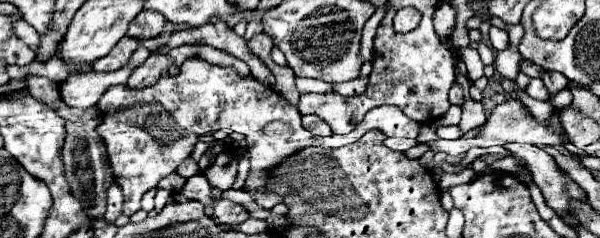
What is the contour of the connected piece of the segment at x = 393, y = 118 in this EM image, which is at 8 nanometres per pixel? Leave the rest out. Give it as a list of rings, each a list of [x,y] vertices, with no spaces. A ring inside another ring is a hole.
[[[191,57],[181,65],[181,73],[175,77],[161,77],[155,85],[145,87],[145,89],[131,89],[127,85],[113,85],[109,87],[97,107],[103,111],[103,123],[99,125],[99,137],[105,143],[107,149],[107,159],[109,165],[113,169],[113,177],[115,183],[121,187],[125,203],[123,203],[123,213],[125,215],[133,215],[137,209],[141,209],[141,197],[143,193],[147,193],[149,189],[153,189],[163,177],[171,175],[193,151],[193,143],[195,139],[181,139],[183,135],[212,135],[215,131],[234,131],[245,135],[247,142],[247,151],[253,159],[251,165],[251,173],[245,181],[247,189],[257,189],[257,191],[265,191],[265,171],[269,171],[271,167],[275,167],[277,163],[281,163],[285,157],[289,157],[291,153],[299,151],[301,147],[319,146],[323,148],[338,148],[349,143],[355,143],[359,137],[363,137],[369,129],[379,129],[381,133],[385,133],[387,137],[409,137],[409,139],[417,139],[417,133],[421,129],[421,125],[409,117],[405,117],[405,113],[393,105],[381,105],[375,107],[373,111],[369,111],[365,115],[365,119],[355,127],[355,131],[351,131],[349,135],[331,135],[331,137],[317,137],[313,133],[309,133],[303,125],[301,125],[301,113],[297,107],[293,107],[287,99],[283,99],[277,91],[273,91],[271,87],[265,87],[263,83],[259,83],[253,75],[241,77],[233,67],[223,67],[223,65],[211,65],[199,57]],[[163,117],[173,117],[175,123],[171,121],[159,121]]]

